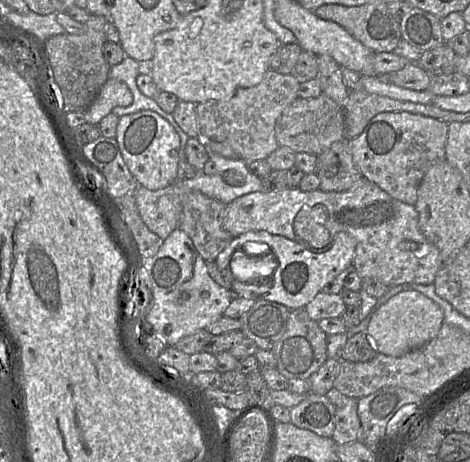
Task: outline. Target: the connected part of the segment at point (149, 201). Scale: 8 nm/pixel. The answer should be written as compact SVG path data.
M181 181L156 191L138 186L134 198L142 221L162 240L178 228L182 214Z

